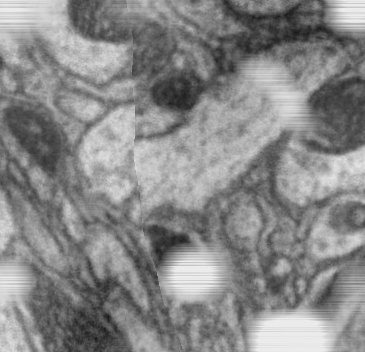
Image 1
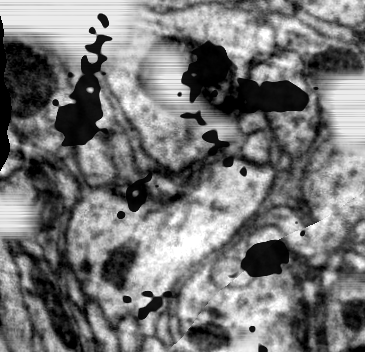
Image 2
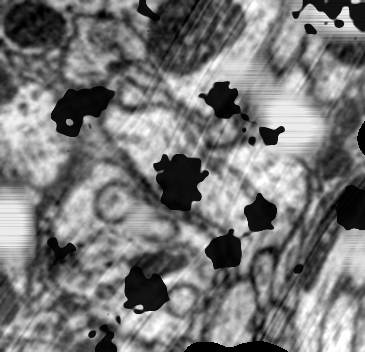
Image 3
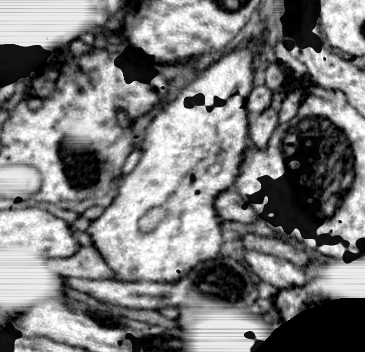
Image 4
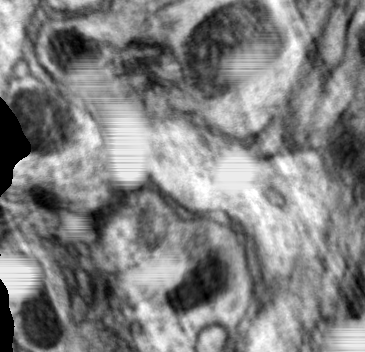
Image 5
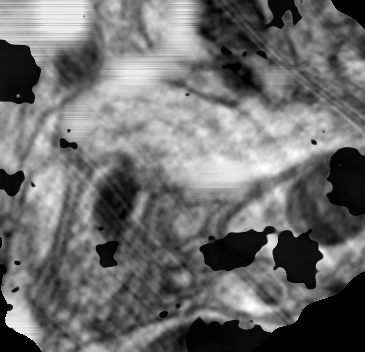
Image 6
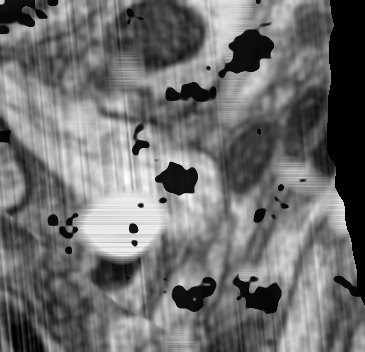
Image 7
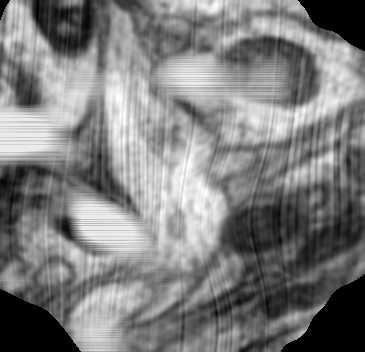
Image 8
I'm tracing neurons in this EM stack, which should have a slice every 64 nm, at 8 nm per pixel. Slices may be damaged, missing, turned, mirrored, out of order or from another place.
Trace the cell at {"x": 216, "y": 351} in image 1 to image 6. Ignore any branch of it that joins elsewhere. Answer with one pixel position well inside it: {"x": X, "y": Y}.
{"x": 82, "y": 317}

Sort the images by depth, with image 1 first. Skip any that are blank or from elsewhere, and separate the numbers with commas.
1, 6, 7, 8, 4, 5, 3, 2

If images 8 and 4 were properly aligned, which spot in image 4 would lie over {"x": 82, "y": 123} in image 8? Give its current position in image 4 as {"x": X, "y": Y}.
{"x": 168, "y": 65}

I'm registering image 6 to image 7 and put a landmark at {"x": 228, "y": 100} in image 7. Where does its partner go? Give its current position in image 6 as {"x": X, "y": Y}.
{"x": 123, "y": 27}

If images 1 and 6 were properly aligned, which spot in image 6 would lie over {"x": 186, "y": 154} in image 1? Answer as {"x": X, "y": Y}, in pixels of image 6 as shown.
{"x": 211, "y": 129}

